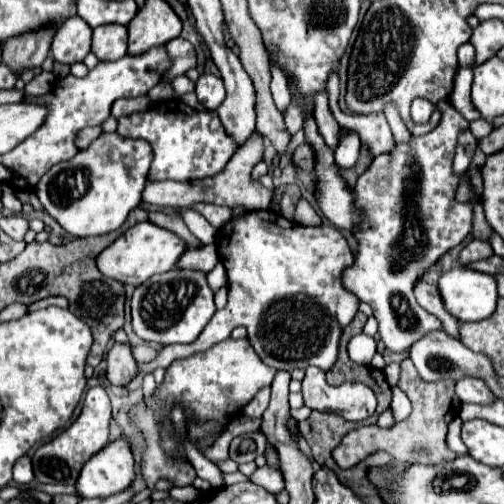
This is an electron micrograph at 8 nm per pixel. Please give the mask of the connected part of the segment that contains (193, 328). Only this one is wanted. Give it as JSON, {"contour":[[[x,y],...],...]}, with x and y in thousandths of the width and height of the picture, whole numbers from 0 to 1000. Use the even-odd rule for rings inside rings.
{"contour":[[[337,536],[310,544],[266,575],[262,587],[262,651],[290,675],[310,683],[377,683],[425,627],[425,583],[413,571],[409,544],[389,536]]]}

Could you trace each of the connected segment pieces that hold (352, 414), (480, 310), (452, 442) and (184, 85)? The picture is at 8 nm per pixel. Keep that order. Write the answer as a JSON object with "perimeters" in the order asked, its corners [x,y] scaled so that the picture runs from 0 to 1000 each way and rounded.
{"perimeters":[[[[627,726],[607,730],[599,786],[615,813],[663,817],[694,837],[726,833],[746,813],[746,786],[726,762],[687,758],[675,766],[655,766],[647,758],[647,742]]],[[[897,532],[869,556],[885,619],[909,639],[944,639],[984,615],[984,556],[933,532]]],[[[901,829],[901,833],[897,833],[897,841],[889,845],[889,869],[885,869],[885,881],[889,881],[889,889],[893,889],[905,905],[925,905],[925,901],[929,901],[929,893],[925,893],[921,877],[917,877],[917,873],[913,873],[913,865],[909,865],[913,841],[917,841],[917,833],[913,833],[913,829]]],[[[353,151],[353,155],[345,155],[345,163],[341,163],[341,179],[345,179],[345,194],[357,198],[365,187],[385,183],[385,163],[381,163],[373,151]]]]}

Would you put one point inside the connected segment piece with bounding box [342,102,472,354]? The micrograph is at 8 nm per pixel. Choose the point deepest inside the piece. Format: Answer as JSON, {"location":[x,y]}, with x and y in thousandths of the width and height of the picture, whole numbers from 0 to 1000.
{"location":[815,433]}

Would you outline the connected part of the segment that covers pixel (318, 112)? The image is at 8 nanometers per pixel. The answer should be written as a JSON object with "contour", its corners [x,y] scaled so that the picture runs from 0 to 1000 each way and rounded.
{"contour":[[[639,179],[639,187],[627,187],[623,190],[623,234],[627,234],[631,258],[643,270],[647,286],[659,298],[667,298],[675,274],[683,270],[683,258],[679,258],[679,250],[667,242],[667,234],[655,222],[655,210],[651,210],[651,179]]]}

